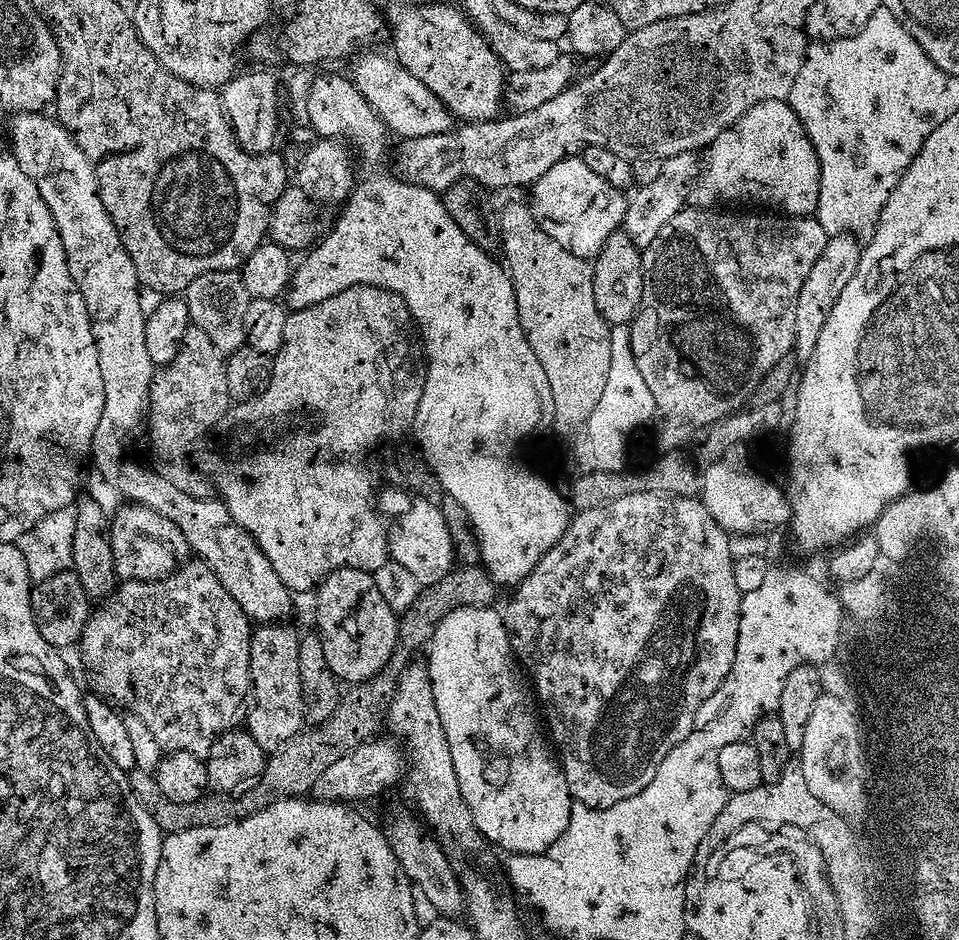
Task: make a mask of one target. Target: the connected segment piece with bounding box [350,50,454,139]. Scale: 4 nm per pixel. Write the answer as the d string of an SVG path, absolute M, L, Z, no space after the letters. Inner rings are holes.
M368 50L355 57L350 79L356 88L370 102L370 106L378 114L393 137L418 138L424 135L440 135L454 128L454 117L448 107L434 95L410 70L400 65L400 61L391 55L379 56L376 50Z

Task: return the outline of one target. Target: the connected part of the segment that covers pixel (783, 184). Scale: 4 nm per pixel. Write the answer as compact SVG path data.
M767 100L746 110L736 124L712 141L703 153L702 167L695 177L690 196L700 206L716 206L719 200L741 200L744 204L753 200L756 204L769 204L772 207L769 209L779 210L789 216L812 216L816 211L819 189L818 158L798 114L794 114L787 100Z

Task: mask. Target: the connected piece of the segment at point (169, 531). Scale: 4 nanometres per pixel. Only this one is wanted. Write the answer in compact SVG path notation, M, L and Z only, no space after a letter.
M125 503L111 517L114 570L121 581L160 580L189 559L190 549L182 530L154 510L141 504Z

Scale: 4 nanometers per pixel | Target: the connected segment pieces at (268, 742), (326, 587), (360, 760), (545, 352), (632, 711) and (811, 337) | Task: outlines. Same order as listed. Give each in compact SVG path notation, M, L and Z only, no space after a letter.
M284 622L260 624L253 631L250 644L250 674L252 691L246 713L246 730L262 746L266 754L281 748L305 727L302 686L298 678L298 646L301 633Z
M339 568L323 580L315 589L316 624L315 631L320 633L322 650L326 650L326 666L330 666L336 679L345 685L361 684L374 678L379 672L393 663L392 655L398 652L400 621L397 609L388 605L385 589L376 585L375 575L357 568Z
M373 738L367 744L359 744L350 754L338 758L318 778L311 795L317 800L329 802L356 802L352 800L372 800L379 792L392 788L406 776L406 753L395 739Z
M527 203L508 204L499 209L498 215L502 260L508 275L512 277L520 325L530 342L530 350L534 350L538 362L542 362L542 370L546 370L546 382L550 382L551 411L556 411L561 425L565 426L570 422L583 424L590 418L591 411L599 406L604 375L612 356L610 326L604 321L602 314L598 314L598 306L594 306L593 269L589 261L562 250L562 246L558 246L558 242L554 242L550 234L540 229Z
M633 490L625 496L616 496L613 500L608 500L605 504L600 504L597 508L593 506L585 507L580 513L571 517L568 528L562 534L562 538L557 542L547 554L536 563L534 570L530 570L530 574L525 580L521 580L515 585L512 601L508 604L508 609L503 609L504 624L508 627L508 641L512 643L513 653L522 665L523 671L530 677L531 687L534 689L534 695L538 701L539 707L542 709L542 720L546 725L547 735L550 737L551 743L554 745L555 755L560 761L560 769L564 771L566 778L566 786L570 790L573 801L577 805L585 808L609 808L614 806L614 802L622 802L626 798L634 798L634 794L638 794L642 790L646 790L646 786L650 786L650 782L654 782L654 774L658 774L658 766L662 766L662 758L666 758L666 754L670 754L670 750L674 750L674 746L678 746L678 742L682 742L692 728L695 726L695 716L698 710L703 706L713 694L713 690L717 689L730 672L732 660L735 658L735 648L738 642L738 626L739 626L739 604L742 593L738 590L738 585L734 582L734 551L732 552L732 544L729 533L718 526L718 522L714 522L712 515L706 510L703 499L696 496L670 496L663 492L641 492Z
M851 234L833 236L829 239L826 250L814 262L810 274L806 274L806 282L802 282L802 290L798 294L798 310L794 314L794 352L801 358L812 355L814 346L818 346L818 334L822 334L822 326L826 326L826 318L830 318L830 310L834 310L834 302L842 290L846 290L846 282L854 278L858 270L858 262L862 253L862 244Z

